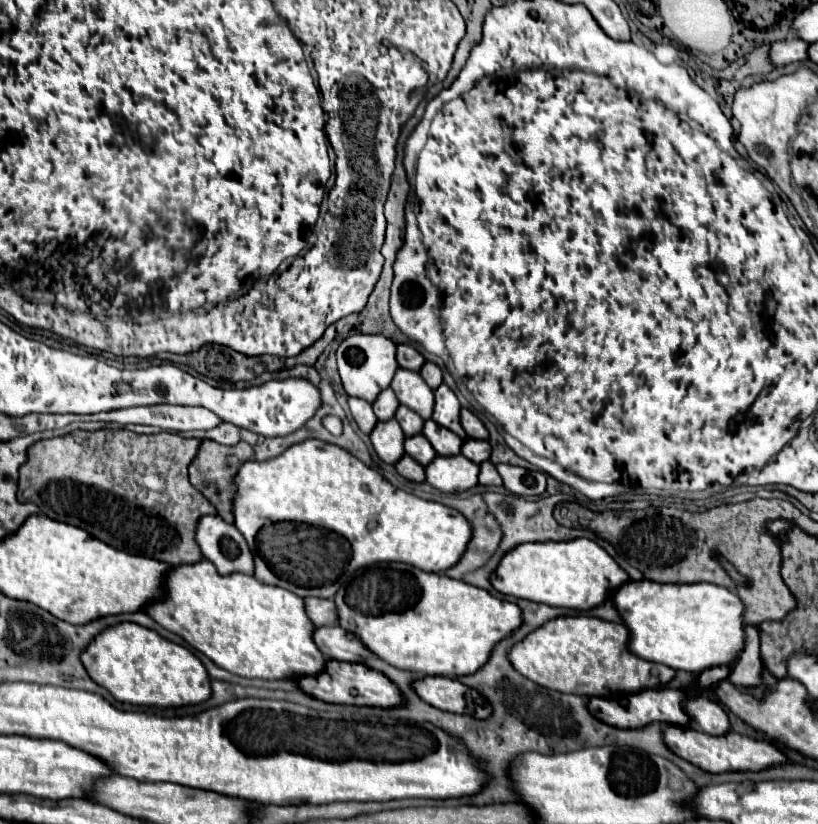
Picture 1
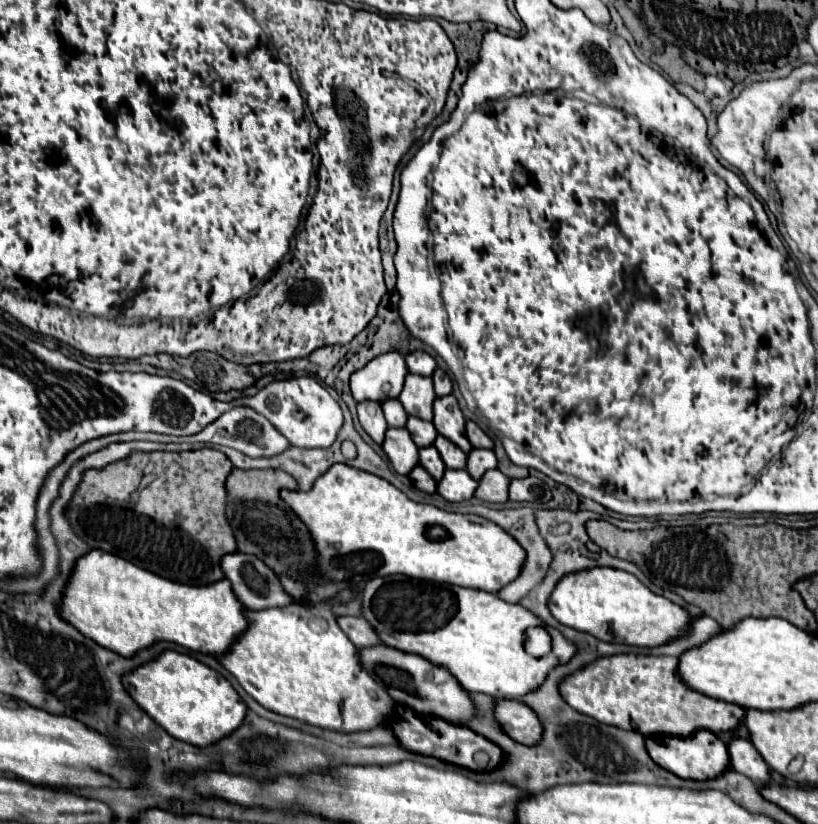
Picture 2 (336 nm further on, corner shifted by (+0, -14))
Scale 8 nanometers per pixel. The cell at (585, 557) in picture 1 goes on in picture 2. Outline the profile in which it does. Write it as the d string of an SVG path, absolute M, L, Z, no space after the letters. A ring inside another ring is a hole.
M589 568L589 572L573 572L573 576L561 578L547 606L561 624L589 632L605 642L659 646L683 636L689 628L689 614L681 606L653 594L633 574L615 568Z

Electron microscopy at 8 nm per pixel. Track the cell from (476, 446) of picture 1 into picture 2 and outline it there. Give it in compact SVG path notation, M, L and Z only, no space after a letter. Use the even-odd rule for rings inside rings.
M471 450L469 452L469 456L467 456L467 472L475 480L481 480L481 476L491 468L497 468L497 458L495 458L493 450Z

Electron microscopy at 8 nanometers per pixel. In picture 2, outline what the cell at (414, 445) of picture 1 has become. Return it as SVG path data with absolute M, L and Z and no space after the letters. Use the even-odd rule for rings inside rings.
M425 446L419 450L419 464L435 478L435 480L441 480L443 472L445 472L445 464L437 452L435 446Z

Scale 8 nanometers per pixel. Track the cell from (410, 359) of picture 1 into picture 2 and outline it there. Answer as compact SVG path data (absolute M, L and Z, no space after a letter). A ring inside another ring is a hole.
M411 352L409 356L405 356L407 368L411 374L419 374L419 376L431 376L435 370L435 360L427 354L427 352Z

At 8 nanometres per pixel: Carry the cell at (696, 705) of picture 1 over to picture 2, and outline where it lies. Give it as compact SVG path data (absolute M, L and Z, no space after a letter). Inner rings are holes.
M733 738L729 742L727 750L729 750L731 766L737 768L737 772L741 772L743 776L749 776L751 780L755 780L759 784L769 782L769 766L765 764L765 760L761 760L761 754L755 752L755 748L749 740Z

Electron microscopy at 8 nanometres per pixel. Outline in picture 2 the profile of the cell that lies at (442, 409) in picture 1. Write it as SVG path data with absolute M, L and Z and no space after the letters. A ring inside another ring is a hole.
M453 394L435 400L433 424L441 436L445 436L453 444L457 444L465 454L469 454L473 450L473 446L469 444L469 440L465 436L465 418L463 418Z

